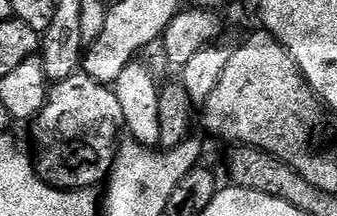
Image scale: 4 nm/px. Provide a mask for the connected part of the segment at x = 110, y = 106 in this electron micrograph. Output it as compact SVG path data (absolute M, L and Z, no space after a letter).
M83 71L57 82L50 90L49 101L32 122L34 128L32 149L36 154L38 176L58 189L94 189L97 181L105 182L110 176L110 168L114 165L114 155L118 152L120 144L118 132L120 134L123 132L123 119L124 111L120 107L120 99L116 99L110 85L102 85Z

